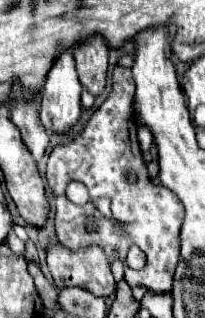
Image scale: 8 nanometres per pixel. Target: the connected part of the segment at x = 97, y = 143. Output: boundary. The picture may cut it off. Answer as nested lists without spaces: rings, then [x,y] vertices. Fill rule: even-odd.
[[[124,66],[114,68],[112,76],[112,92],[108,100],[92,114],[84,130],[64,146],[56,146],[54,152],[48,158],[46,178],[50,188],[54,190],[54,204],[56,204],[56,234],[62,244],[78,252],[86,246],[100,246],[106,256],[118,256],[122,262],[126,258],[126,250],[130,244],[136,244],[148,258],[144,270],[136,272],[128,266],[124,266],[124,280],[130,288],[144,286],[158,294],[168,294],[172,288],[174,268],[180,258],[180,226],[184,218],[182,202],[164,186],[152,184],[148,176],[148,168],[142,160],[142,150],[136,138],[136,124],[134,124],[134,78],[132,70]],[[126,170],[134,170],[138,176],[138,182],[130,184],[124,178]],[[72,180],[80,180],[90,194],[90,200],[82,206],[72,204],[66,198],[66,186]],[[108,196],[112,200],[110,206],[110,218],[102,216],[98,208],[94,206],[94,198]],[[92,214],[100,222],[98,232],[86,232],[84,230],[84,216]],[[114,222],[122,224],[122,230],[114,228]]]

